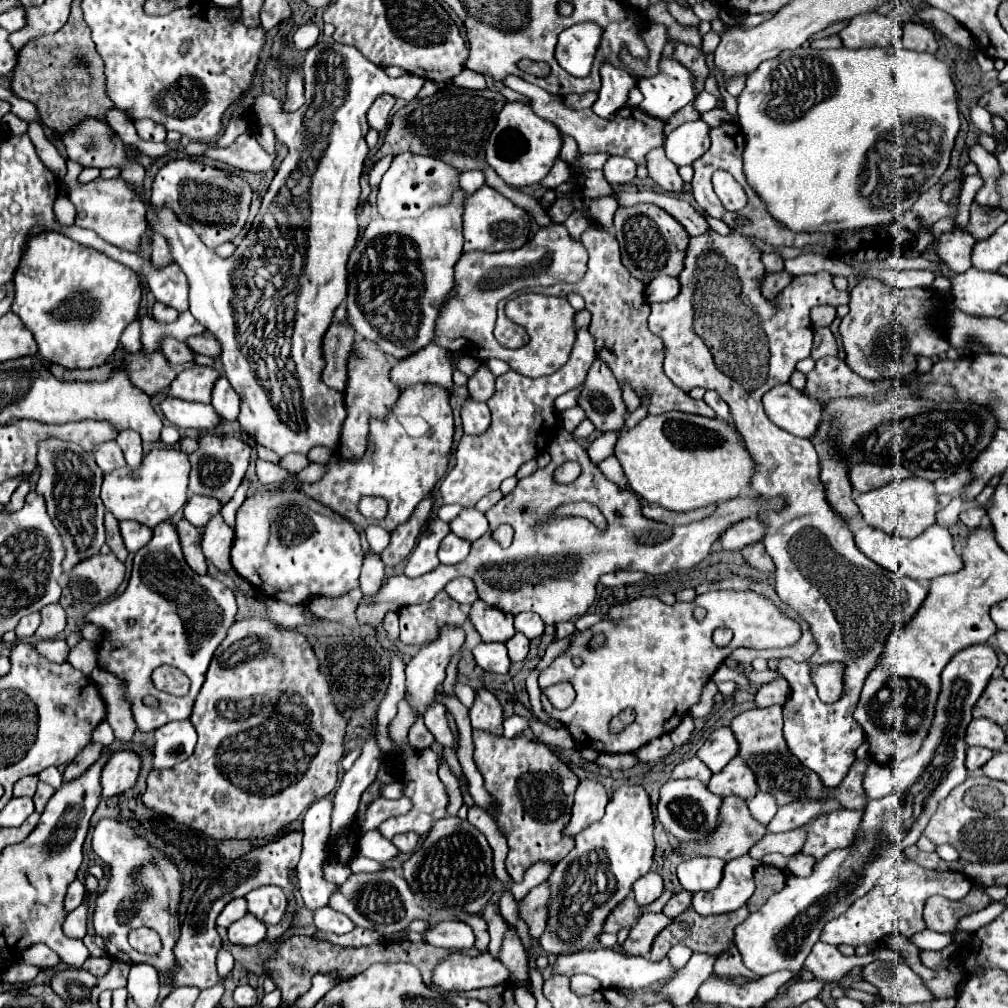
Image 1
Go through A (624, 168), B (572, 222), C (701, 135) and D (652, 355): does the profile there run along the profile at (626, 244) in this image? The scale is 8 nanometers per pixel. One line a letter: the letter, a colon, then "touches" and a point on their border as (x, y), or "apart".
A: apart
B: apart
C: apart
D: touches (622, 262)

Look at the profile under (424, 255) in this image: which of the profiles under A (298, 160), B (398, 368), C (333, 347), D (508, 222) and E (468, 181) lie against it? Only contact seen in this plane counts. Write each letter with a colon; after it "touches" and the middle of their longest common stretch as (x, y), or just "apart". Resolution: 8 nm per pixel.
A: touches (346, 269)
B: touches (411, 353)
C: touches (351, 328)
D: touches (462, 223)
E: touches (463, 189)

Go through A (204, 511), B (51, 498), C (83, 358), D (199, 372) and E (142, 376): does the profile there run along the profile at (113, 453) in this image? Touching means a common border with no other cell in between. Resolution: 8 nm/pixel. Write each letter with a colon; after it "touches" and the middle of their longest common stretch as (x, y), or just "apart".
A: apart
B: touches (97, 464)
C: apart
D: apart
E: apart

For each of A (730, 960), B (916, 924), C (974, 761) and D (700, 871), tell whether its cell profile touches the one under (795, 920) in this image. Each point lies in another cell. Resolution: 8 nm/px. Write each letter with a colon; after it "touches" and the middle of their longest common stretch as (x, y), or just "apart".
A: touches (743, 962)
B: touches (846, 910)
C: touches (964, 761)
D: apart

